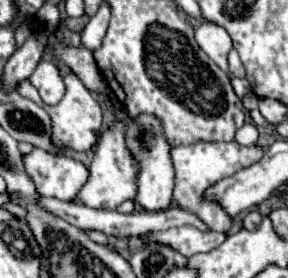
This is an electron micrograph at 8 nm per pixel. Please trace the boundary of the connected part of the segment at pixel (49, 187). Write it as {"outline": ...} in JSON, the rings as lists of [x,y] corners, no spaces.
{"outline":[[[36,148],[30,154],[24,154],[22,162],[26,174],[42,196],[54,196],[70,202],[88,180],[86,166],[70,156],[54,156]]]}

